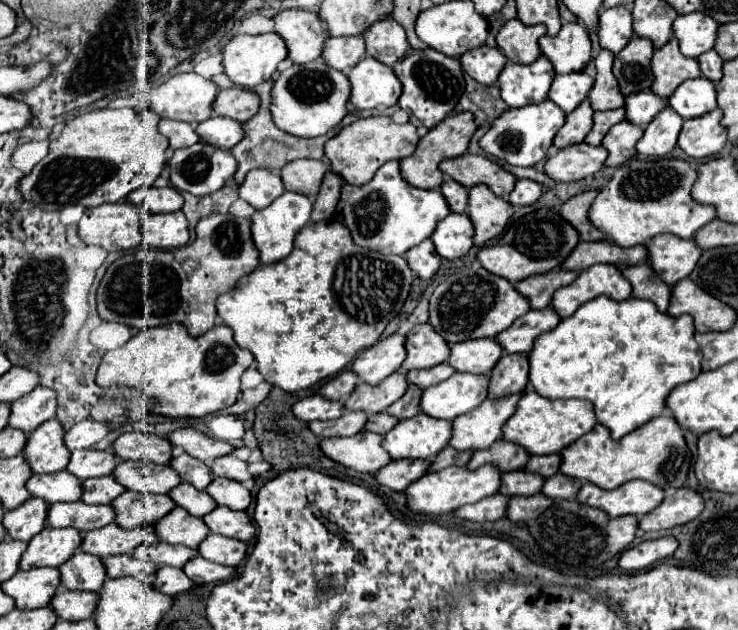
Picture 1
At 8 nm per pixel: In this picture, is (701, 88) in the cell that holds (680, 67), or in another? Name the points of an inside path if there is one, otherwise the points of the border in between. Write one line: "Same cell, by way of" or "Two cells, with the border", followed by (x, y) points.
Two cells, with the border (668, 100), (672, 96), (672, 93), (674, 93), (674, 91), (676, 91), (676, 89), (682, 83), (684, 83), (684, 81), (701, 76)

